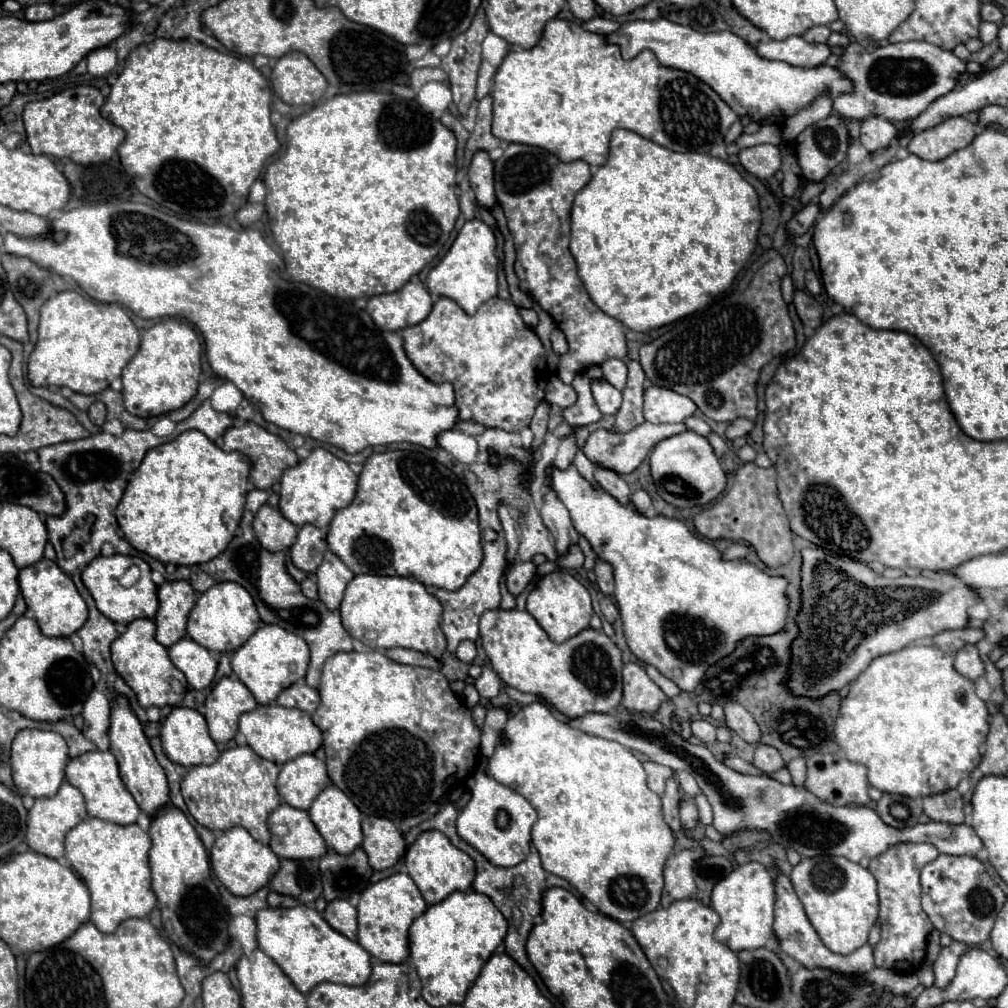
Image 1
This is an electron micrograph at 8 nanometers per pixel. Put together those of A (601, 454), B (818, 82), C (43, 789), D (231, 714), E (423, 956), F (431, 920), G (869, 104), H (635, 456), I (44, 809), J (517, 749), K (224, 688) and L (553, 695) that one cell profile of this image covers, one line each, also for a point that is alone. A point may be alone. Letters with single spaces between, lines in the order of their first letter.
A H
B
C
D K
E F
G
I
J
L

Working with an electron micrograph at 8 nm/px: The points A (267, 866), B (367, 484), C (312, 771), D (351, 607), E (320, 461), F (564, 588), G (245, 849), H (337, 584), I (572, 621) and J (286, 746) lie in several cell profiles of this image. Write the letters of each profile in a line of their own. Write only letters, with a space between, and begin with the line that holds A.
A G
B
C
D
E
F I
H
J

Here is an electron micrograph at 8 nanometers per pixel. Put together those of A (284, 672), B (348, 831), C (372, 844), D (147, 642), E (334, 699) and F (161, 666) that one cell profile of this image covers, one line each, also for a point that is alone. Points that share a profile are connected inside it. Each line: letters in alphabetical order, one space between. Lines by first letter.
A
B
C
D F
E

